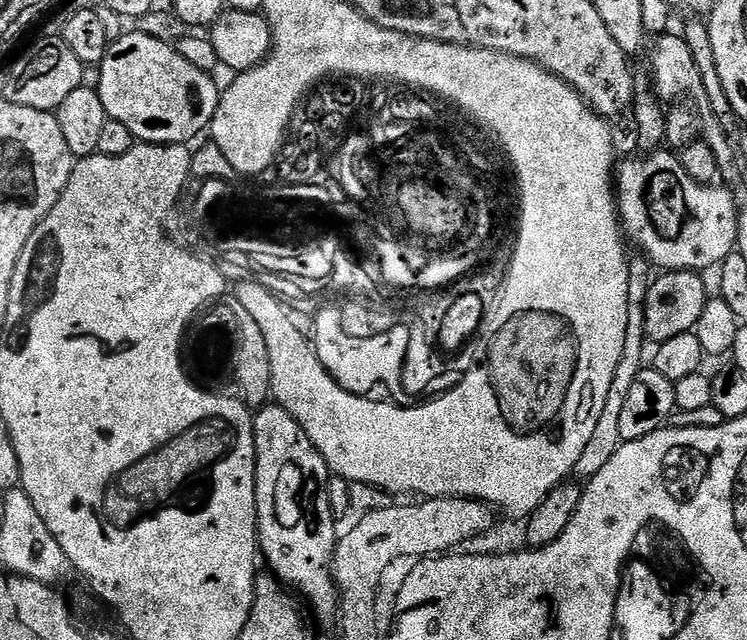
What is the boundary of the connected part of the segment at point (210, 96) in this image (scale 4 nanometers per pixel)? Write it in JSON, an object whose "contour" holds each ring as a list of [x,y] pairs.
{"contour":[[[131,31],[109,45],[103,62],[99,65],[100,82],[97,88],[102,98],[104,112],[109,119],[129,127],[133,139],[148,144],[190,144],[198,134],[209,129],[222,95],[213,75],[196,68],[180,56],[171,44],[156,40],[146,34]]]}

